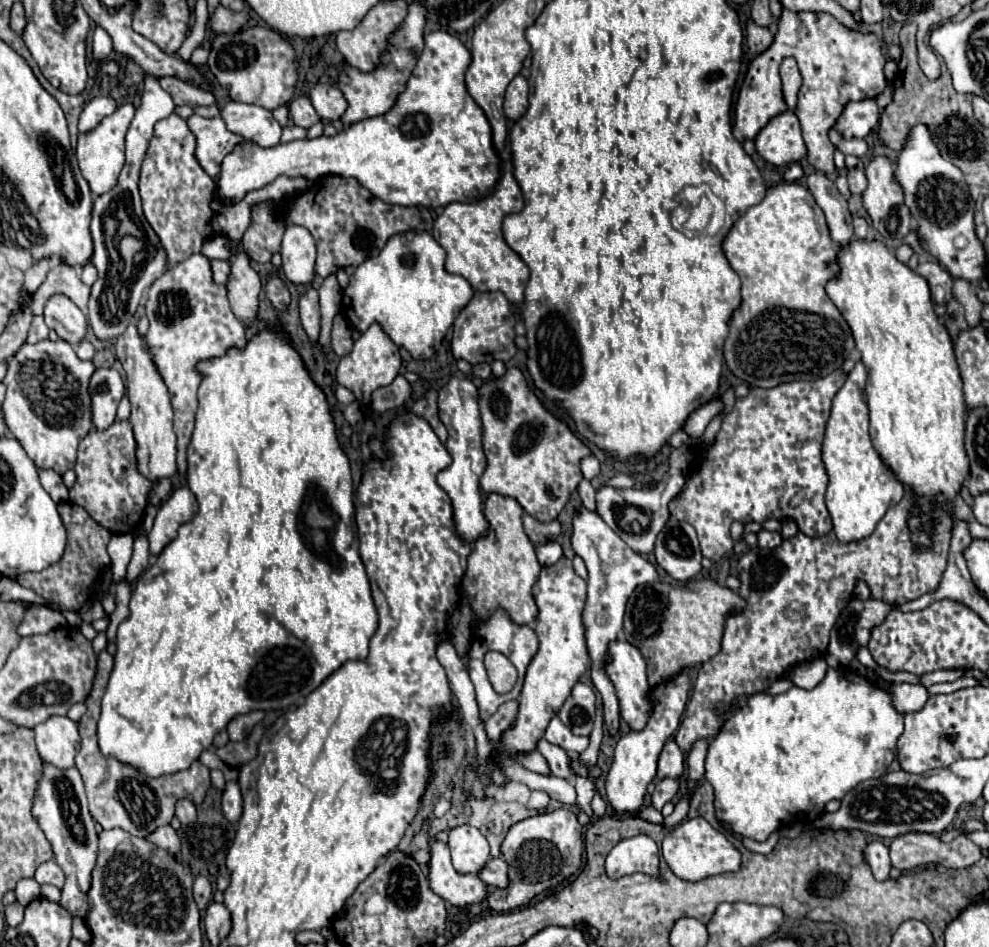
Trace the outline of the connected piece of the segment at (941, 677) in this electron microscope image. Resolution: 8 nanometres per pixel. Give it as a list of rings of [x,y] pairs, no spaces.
[[[959,669],[959,671],[931,671],[931,673],[925,673],[925,675],[919,675],[919,681],[929,687],[929,685],[935,685],[935,683],[947,683],[947,681],[955,681],[963,675],[965,669]]]

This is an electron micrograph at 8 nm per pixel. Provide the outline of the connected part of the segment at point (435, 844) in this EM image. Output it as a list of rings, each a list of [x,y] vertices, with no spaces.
[[[431,841],[429,861],[429,887],[433,893],[463,909],[467,905],[485,899],[487,891],[477,875],[463,875],[455,871],[449,855],[449,847],[443,841]]]

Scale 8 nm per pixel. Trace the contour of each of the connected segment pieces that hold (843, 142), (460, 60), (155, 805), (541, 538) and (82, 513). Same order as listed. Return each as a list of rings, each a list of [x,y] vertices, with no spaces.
[[[835,129],[829,131],[829,139],[831,143],[845,155],[855,155],[855,157],[863,157],[867,153],[867,143],[865,139],[843,139]]]
[[[433,31],[425,35],[425,47],[417,59],[417,65],[407,81],[405,91],[397,97],[397,103],[383,115],[389,129],[353,129],[345,127],[335,137],[317,137],[279,143],[275,147],[259,147],[253,141],[241,141],[223,159],[221,173],[215,179],[217,197],[227,203],[239,203],[249,191],[261,189],[273,183],[279,175],[317,179],[321,175],[355,177],[375,197],[391,205],[423,205],[445,207],[453,201],[479,201],[493,193],[501,177],[501,159],[491,139],[491,125],[483,109],[473,101],[465,87],[465,71],[471,63],[467,47],[447,31]]]
[[[103,651],[99,653],[99,665],[93,689],[85,701],[87,711],[79,721],[79,735],[81,735],[81,749],[77,753],[77,769],[85,781],[85,791],[89,799],[89,811],[101,823],[103,829],[121,827],[127,829],[135,837],[149,837],[159,825],[165,825],[175,815],[175,801],[179,797],[189,797],[195,805],[199,805],[209,789],[209,769],[201,761],[193,761],[193,765],[185,771],[177,771],[171,775],[161,777],[147,777],[139,769],[121,763],[115,757],[107,757],[99,751],[97,745],[97,721],[101,713],[101,697],[107,687],[107,679],[113,669],[113,657]]]
[[[529,513],[523,515],[523,527],[525,527],[525,533],[533,545],[543,545],[547,541],[553,541],[561,533],[559,521],[543,523],[543,521],[537,521],[535,517],[531,517]]]
[[[71,501],[59,503],[59,515],[61,515],[61,521],[67,529],[67,545],[65,545],[63,557],[39,573],[19,575],[17,581],[23,587],[33,589],[45,601],[57,603],[61,613],[63,611],[75,611],[77,613],[89,601],[89,587],[95,583],[101,569],[111,563],[109,555],[107,555],[107,543],[111,539],[111,531],[107,527],[99,525],[95,519],[89,517],[89,513],[83,507],[79,507]]]

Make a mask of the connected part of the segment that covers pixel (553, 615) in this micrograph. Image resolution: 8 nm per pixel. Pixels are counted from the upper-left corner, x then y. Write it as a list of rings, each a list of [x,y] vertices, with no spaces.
[[[561,557],[557,563],[541,567],[541,575],[531,589],[531,595],[537,603],[537,637],[539,637],[539,651],[533,657],[523,691],[519,701],[519,715],[515,725],[503,735],[503,745],[507,745],[509,753],[529,753],[535,751],[535,741],[543,737],[543,729],[547,721],[559,711],[559,705],[571,693],[571,685],[579,681],[579,677],[587,671],[589,653],[585,645],[585,625],[583,625],[583,607],[587,599],[587,583],[581,579],[571,565],[571,559]]]

